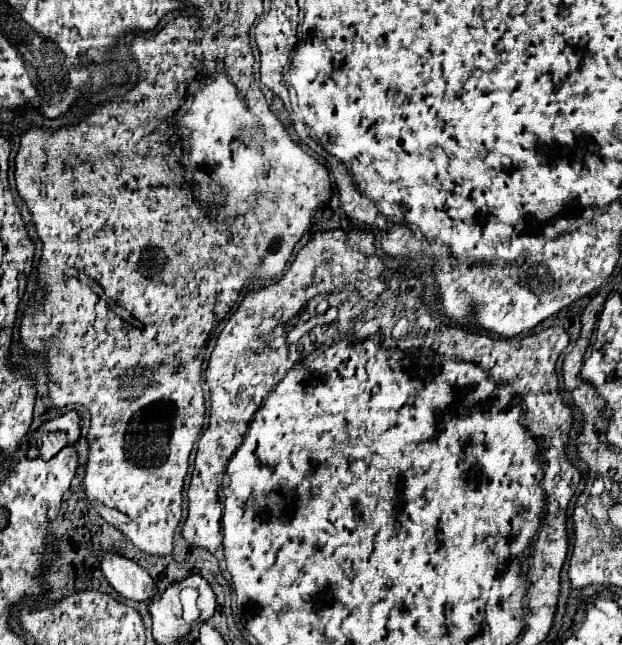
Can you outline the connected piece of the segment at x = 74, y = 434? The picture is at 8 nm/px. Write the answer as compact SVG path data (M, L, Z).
M68 412L38 428L36 448L28 450L28 458L50 460L64 446L74 444L78 438L80 438L80 416L76 412Z

